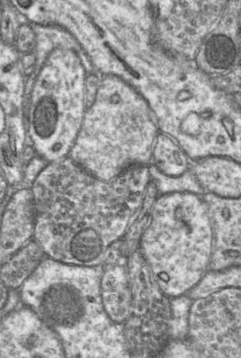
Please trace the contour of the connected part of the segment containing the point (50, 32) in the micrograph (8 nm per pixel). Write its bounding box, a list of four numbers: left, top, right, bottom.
[23,23,95,118]

